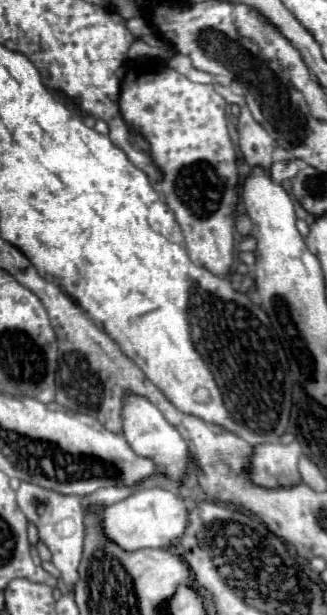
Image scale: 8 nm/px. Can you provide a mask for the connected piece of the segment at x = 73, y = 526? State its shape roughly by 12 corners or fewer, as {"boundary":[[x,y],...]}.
{"boundary":[[21,482],[17,506],[37,526],[73,590],[81,562],[81,498]]}

